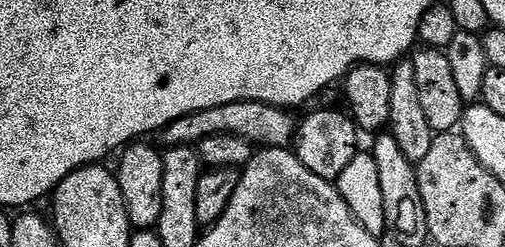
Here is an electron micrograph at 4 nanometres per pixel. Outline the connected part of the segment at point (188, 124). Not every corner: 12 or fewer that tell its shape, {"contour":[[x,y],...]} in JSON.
{"contour":[[235,101],[174,119],[165,146],[238,135],[286,149],[297,118],[264,101]]}

